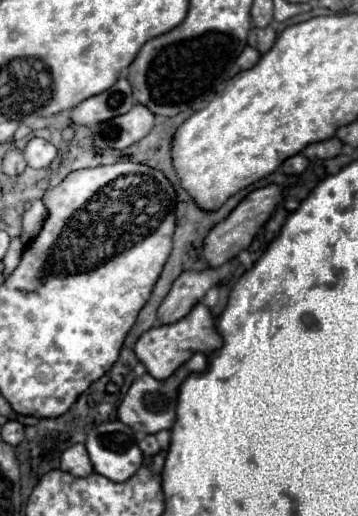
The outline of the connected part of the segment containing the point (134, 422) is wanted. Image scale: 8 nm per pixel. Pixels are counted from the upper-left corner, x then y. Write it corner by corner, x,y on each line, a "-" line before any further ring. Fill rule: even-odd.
196,353
190,361
186,361
172,377
168,377
166,381
156,381
152,375
144,373
142,379
134,381
132,387
128,389
124,401
118,407
118,419
132,427
134,431
142,431
142,433
158,433
162,429
170,429
174,425
176,419
176,401
178,401
178,385
194,371
204,371
208,367
208,357
204,353

